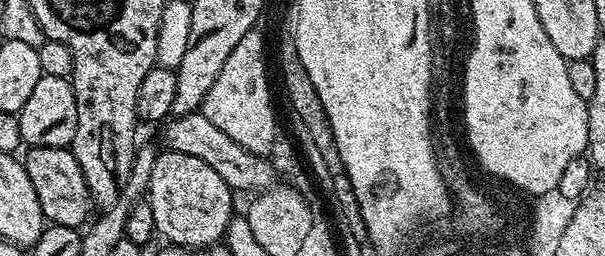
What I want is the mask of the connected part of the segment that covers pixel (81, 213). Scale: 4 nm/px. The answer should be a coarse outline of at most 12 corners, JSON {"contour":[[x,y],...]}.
{"contour":[[31,147],[43,220],[81,228],[92,200],[70,147]]}

